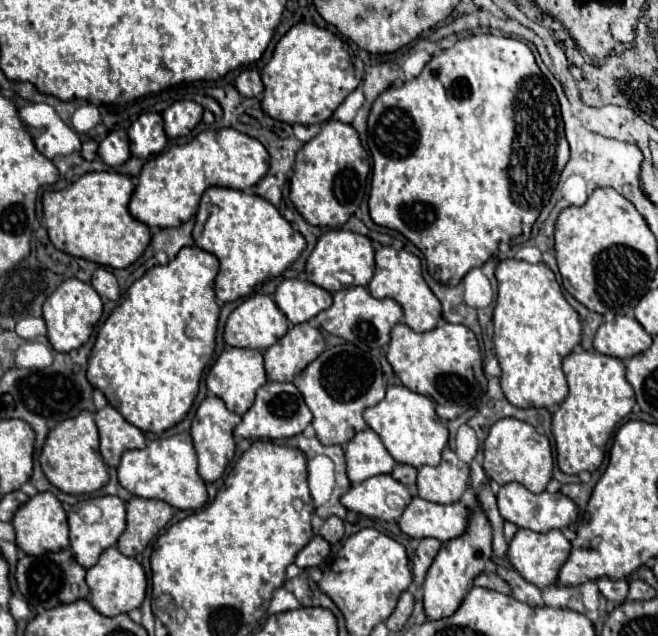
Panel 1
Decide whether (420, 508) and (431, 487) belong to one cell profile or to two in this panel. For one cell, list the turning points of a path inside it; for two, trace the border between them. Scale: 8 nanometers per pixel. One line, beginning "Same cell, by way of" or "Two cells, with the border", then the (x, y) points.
Two cells, with the border (415, 494), (417, 496), (420, 496), (422, 499), (426, 499), (426, 501), (431, 501), (432, 503), (450, 504), (460, 502)

